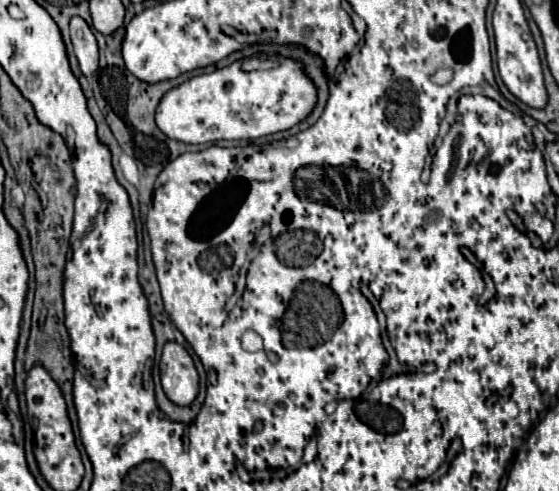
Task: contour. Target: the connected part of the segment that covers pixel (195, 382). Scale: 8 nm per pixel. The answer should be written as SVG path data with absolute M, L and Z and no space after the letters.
M169 341L161 357L161 385L175 405L191 405L199 393L199 375L187 349Z

